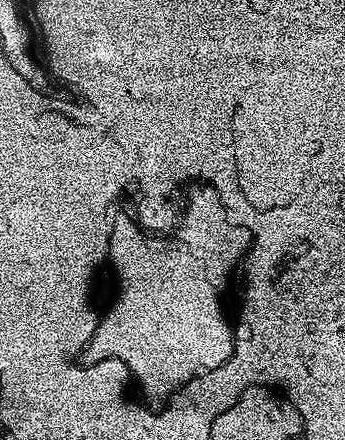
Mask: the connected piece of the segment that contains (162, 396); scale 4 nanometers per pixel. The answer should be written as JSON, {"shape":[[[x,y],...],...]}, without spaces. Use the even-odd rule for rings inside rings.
{"shape":[[[123,216],[123,226],[115,223],[115,266],[119,266],[119,302],[115,302],[115,310],[107,314],[103,330],[95,334],[87,358],[119,354],[123,362],[131,362],[131,370],[135,370],[134,381],[143,389],[142,397],[148,403],[159,402],[151,404],[166,403],[183,383],[207,370],[215,370],[229,360],[233,349],[233,322],[229,314],[227,318],[227,310],[223,307],[223,289],[232,281],[233,274],[223,270],[223,266],[207,270],[207,246],[191,246],[191,250],[187,250],[183,238],[175,238],[171,246],[147,242],[147,238],[135,234],[135,226]]]}

